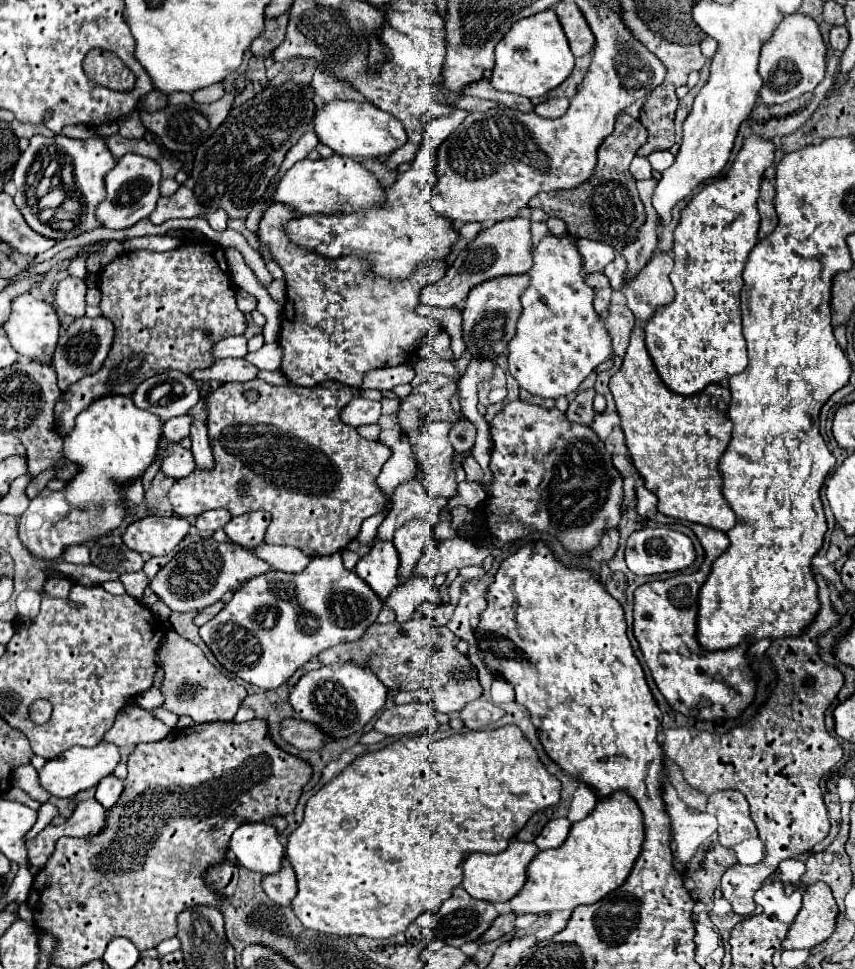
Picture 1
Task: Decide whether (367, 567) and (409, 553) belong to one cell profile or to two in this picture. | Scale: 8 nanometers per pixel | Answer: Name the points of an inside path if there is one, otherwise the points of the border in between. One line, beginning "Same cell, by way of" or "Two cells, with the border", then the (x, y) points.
Two cells, with the border (392, 541), (394, 543), (394, 546), (396, 547), (397, 555), (399, 556), (400, 561), (400, 567), (398, 569), (399, 584)

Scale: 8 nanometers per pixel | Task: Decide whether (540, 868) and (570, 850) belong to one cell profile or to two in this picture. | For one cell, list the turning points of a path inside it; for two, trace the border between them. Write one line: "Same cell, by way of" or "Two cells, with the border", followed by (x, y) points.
Same cell, by way of (568, 865)

